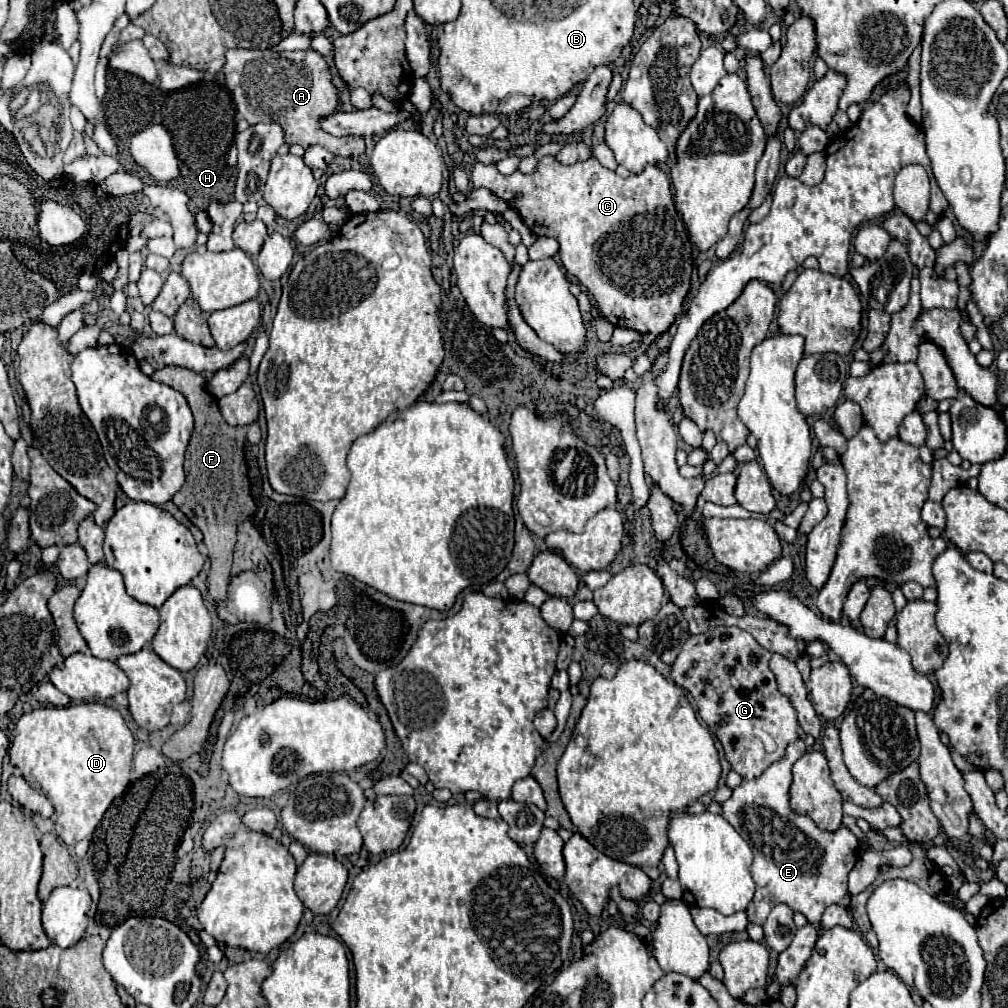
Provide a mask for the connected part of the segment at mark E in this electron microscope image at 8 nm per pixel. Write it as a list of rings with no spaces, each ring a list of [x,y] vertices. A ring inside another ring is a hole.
[[[796,740],[790,746],[786,746],[786,754],[782,760],[770,764],[758,778],[754,780],[744,780],[738,788],[734,788],[730,800],[722,804],[724,812],[722,816],[740,832],[740,836],[748,842],[748,846],[754,852],[754,862],[752,862],[752,880],[756,882],[756,894],[746,908],[748,920],[752,924],[764,924],[768,918],[770,910],[778,904],[784,902],[788,904],[794,912],[800,912],[806,916],[806,920],[820,930],[820,916],[830,904],[846,904],[850,906],[850,892],[848,892],[848,874],[858,862],[858,842],[856,836],[846,828],[840,826],[834,832],[824,832],[816,826],[816,822],[808,814],[798,814],[796,810],[790,808],[788,804],[788,788],[792,784],[792,764],[806,752],[804,740]]]

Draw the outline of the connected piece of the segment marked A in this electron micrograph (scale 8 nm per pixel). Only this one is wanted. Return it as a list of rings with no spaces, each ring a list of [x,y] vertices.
[[[228,50],[222,68],[226,88],[232,92],[236,117],[248,120],[250,126],[258,122],[278,122],[284,130],[284,140],[308,146],[324,146],[336,156],[360,156],[366,152],[362,136],[334,138],[322,130],[320,120],[340,112],[340,90],[332,82],[332,72],[326,60],[314,50],[274,52],[274,50]]]

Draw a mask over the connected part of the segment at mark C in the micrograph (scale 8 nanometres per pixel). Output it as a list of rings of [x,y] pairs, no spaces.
[[[544,156],[536,164],[532,174],[516,170],[510,176],[502,176],[496,164],[474,162],[470,170],[474,188],[486,188],[504,202],[514,200],[514,210],[534,236],[550,236],[560,244],[558,256],[568,274],[572,274],[594,298],[600,314],[614,326],[630,328],[640,334],[664,334],[670,324],[680,316],[682,302],[690,288],[692,276],[692,244],[686,234],[684,222],[678,216],[670,192],[668,176],[648,164],[640,174],[628,178],[604,168],[596,158],[584,162],[562,164],[554,156]]]

